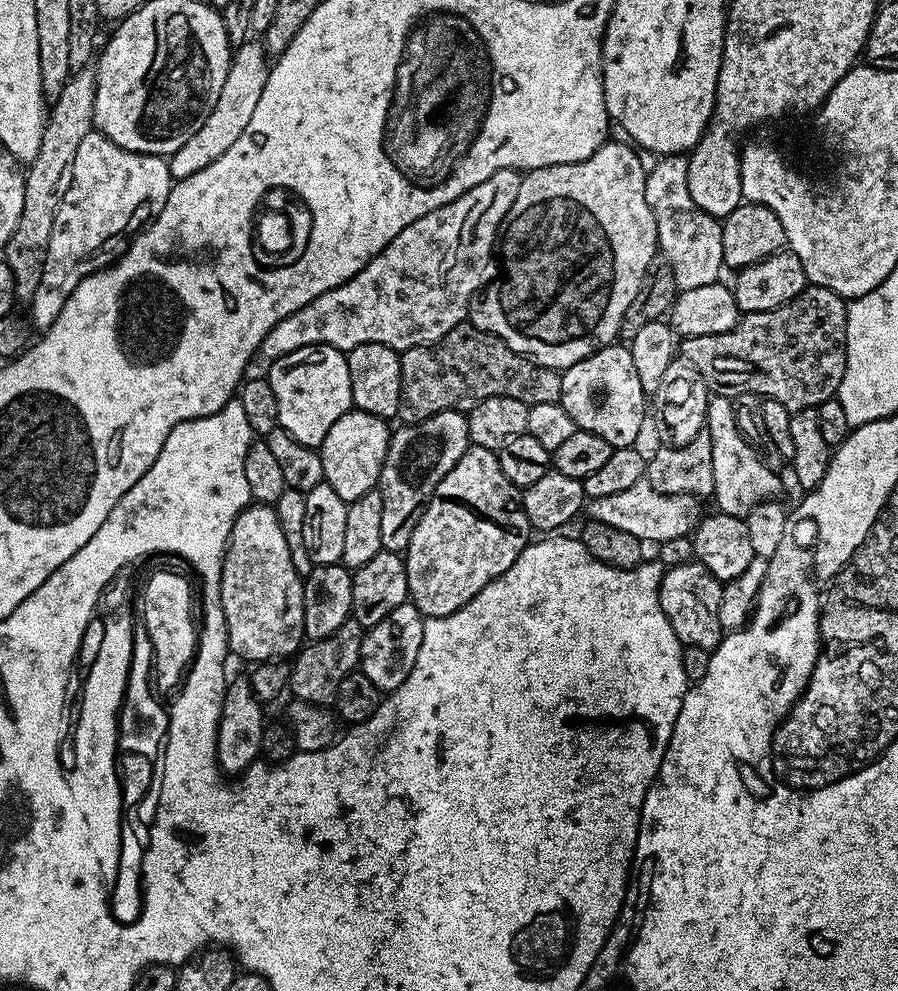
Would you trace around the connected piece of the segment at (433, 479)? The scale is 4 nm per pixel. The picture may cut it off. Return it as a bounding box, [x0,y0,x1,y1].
[378,411,470,552]

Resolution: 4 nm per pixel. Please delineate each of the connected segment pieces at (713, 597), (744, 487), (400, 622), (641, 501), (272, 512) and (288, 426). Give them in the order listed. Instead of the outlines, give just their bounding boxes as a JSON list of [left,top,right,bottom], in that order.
[[660,559,726,652],[706,394,780,517],[358,602,425,694],[586,479,702,542],[220,502,305,662],[266,344,354,449]]

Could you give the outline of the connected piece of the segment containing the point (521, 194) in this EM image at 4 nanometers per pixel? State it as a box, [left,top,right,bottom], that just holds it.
[467,138,658,370]

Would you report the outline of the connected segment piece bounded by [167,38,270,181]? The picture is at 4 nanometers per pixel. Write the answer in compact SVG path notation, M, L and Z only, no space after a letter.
M256 38L245 40L233 51L232 65L226 74L226 83L222 86L222 94L218 94L218 102L214 102L214 110L210 110L210 118L194 130L194 134L183 146L178 146L174 155L167 157L168 169L173 181L186 178L202 166L210 166L214 158L222 158L234 141L242 135L242 130L250 123L250 117L254 115L254 109L262 98L262 89L266 86L266 78L270 67L270 57L263 43Z

